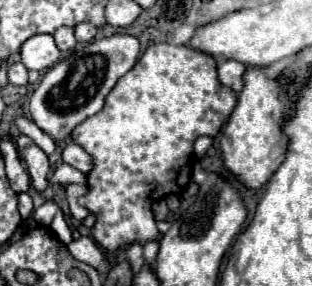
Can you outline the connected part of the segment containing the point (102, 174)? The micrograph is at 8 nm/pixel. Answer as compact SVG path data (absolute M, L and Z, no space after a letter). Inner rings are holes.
M150 45L134 69L118 79L104 109L72 133L74 143L94 159L88 195L80 199L80 205L96 217L92 235L104 251L112 253L122 245L136 241L144 245L160 237L150 205L188 185L194 141L202 135L216 137L236 101L236 93L218 81L214 59L192 47Z

